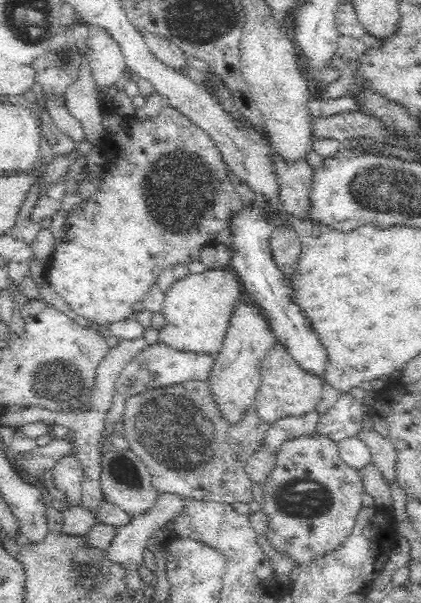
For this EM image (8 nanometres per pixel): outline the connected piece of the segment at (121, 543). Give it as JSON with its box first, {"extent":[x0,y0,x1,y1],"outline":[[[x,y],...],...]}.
{"extent":[104,493,184,570],"outline":[[[158,493],[157,501],[144,512],[139,512],[131,516],[131,521],[127,525],[114,527],[115,535],[104,549],[104,556],[111,563],[116,563],[125,569],[137,570],[143,563],[143,551],[145,551],[149,537],[161,530],[167,522],[181,511],[184,500],[179,499],[176,494]]]}

